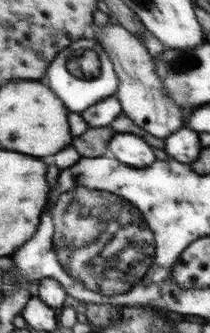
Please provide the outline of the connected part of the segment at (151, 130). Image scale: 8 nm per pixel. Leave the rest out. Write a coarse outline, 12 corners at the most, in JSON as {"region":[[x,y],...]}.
{"region":[[91,25],[115,65],[121,110],[165,139],[183,126],[142,42],[121,25]]}

